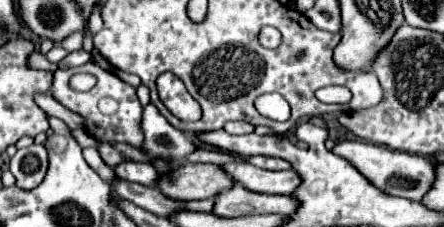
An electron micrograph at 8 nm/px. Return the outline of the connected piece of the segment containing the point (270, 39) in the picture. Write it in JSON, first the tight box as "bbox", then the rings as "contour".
{"bbox":[258,26,281,49],"contour":[[[265,26],[259,33],[258,41],[266,49],[275,49],[281,44],[281,33],[274,27]]]}

